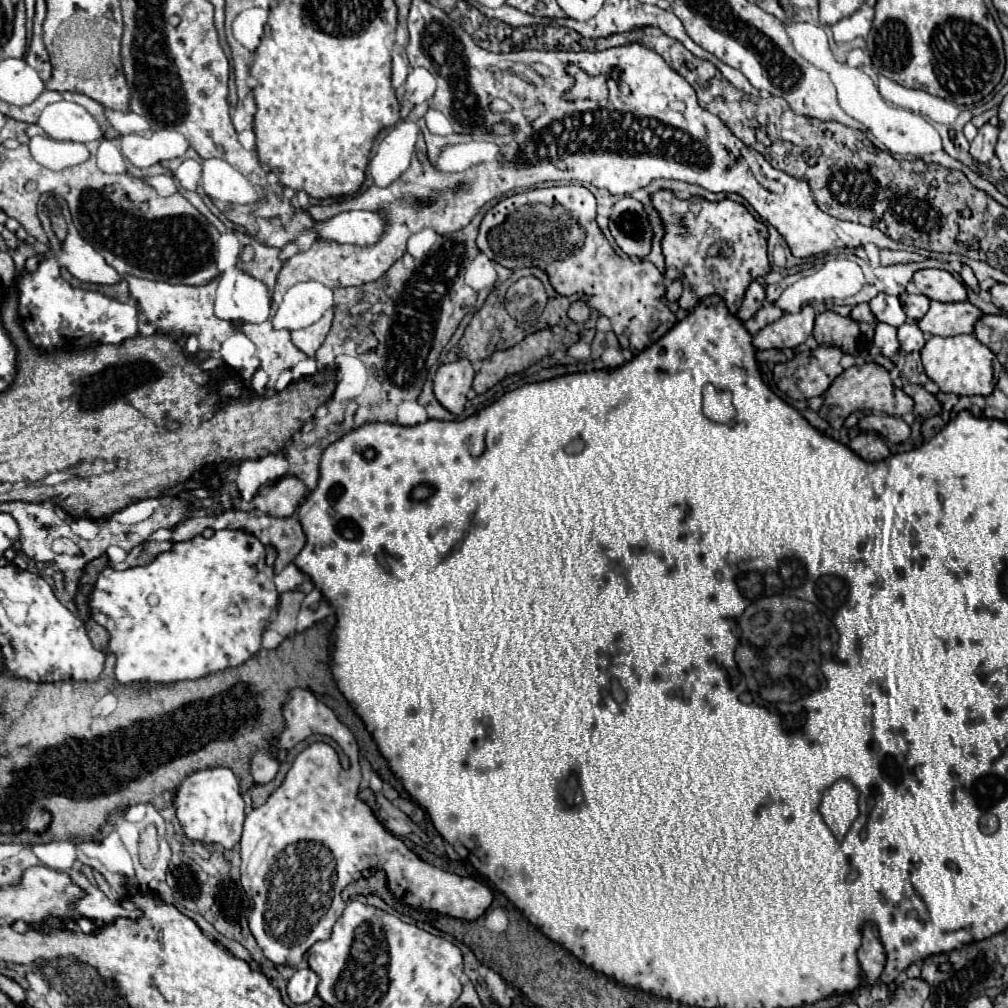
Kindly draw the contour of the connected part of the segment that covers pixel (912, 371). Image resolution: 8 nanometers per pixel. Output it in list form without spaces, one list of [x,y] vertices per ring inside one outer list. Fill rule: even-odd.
[[[908,353],[908,355],[902,355],[898,361],[896,361],[898,369],[902,371],[902,377],[908,381],[908,383],[918,383],[918,385],[926,385],[930,379],[922,367],[922,361],[920,361],[920,355],[918,353]]]

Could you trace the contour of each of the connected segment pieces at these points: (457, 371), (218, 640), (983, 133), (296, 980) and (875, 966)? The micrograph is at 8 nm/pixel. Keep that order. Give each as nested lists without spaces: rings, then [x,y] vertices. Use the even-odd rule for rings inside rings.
[[[456,359],[440,365],[434,375],[434,395],[450,413],[460,415],[464,411],[466,393],[472,387],[474,367],[468,359]]]
[[[230,529],[216,531],[210,539],[206,539],[202,535],[196,535],[194,539],[188,539],[188,541],[182,541],[182,543],[174,543],[170,551],[160,553],[150,565],[144,565],[144,567],[130,567],[126,571],[114,571],[112,567],[106,567],[98,575],[98,581],[96,581],[94,591],[90,595],[92,619],[110,633],[108,649],[110,649],[110,653],[116,655],[116,665],[114,665],[116,681],[120,685],[132,683],[132,685],[140,685],[140,687],[144,687],[144,685],[172,685],[172,683],[178,683],[178,681],[202,679],[204,675],[212,675],[216,671],[224,671],[226,667],[238,667],[240,663],[248,661],[254,653],[258,653],[262,631],[264,631],[272,611],[276,609],[276,605],[278,605],[278,591],[276,591],[276,585],[274,585],[274,569],[266,565],[266,549],[264,549],[264,545],[256,537],[252,537],[248,533],[230,531]],[[228,605],[238,605],[240,607],[240,615],[238,617],[228,617],[226,611],[224,611]]]
[[[986,123],[984,127],[978,129],[976,139],[970,143],[970,155],[980,163],[988,163],[994,157],[996,139],[998,139],[998,127]]]
[[[298,969],[288,981],[288,997],[292,1003],[308,1003],[316,995],[318,975],[312,969]]]
[[[872,923],[864,925],[864,941],[862,941],[862,947],[858,951],[858,961],[860,961],[860,967],[864,971],[866,983],[876,985],[886,957],[884,957],[882,943],[878,941],[878,931]]]

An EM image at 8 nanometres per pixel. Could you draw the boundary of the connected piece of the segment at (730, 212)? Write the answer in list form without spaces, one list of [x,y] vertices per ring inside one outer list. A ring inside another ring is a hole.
[[[660,191],[652,195],[654,207],[660,211],[666,237],[662,239],[662,251],[666,257],[666,279],[682,279],[684,293],[678,305],[690,311],[696,301],[708,295],[720,295],[728,311],[736,313],[746,287],[760,275],[770,271],[766,257],[766,225],[756,221],[746,207],[724,199],[720,203],[708,203],[704,199],[692,197],[682,201],[670,191]]]

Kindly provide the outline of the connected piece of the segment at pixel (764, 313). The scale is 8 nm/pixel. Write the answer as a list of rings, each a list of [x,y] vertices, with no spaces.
[[[764,303],[762,307],[760,307],[760,311],[752,317],[752,319],[748,319],[744,325],[746,325],[746,329],[754,335],[756,331],[760,331],[762,327],[766,327],[768,323],[774,323],[776,319],[780,319],[782,317],[782,309],[780,307],[776,307],[774,303]]]

